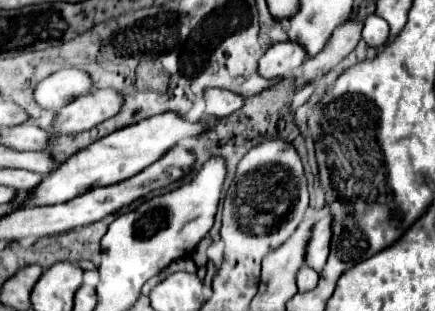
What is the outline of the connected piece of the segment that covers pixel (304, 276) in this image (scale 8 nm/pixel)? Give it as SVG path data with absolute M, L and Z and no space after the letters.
M304 265L296 275L297 287L316 287L319 281L319 274Z

